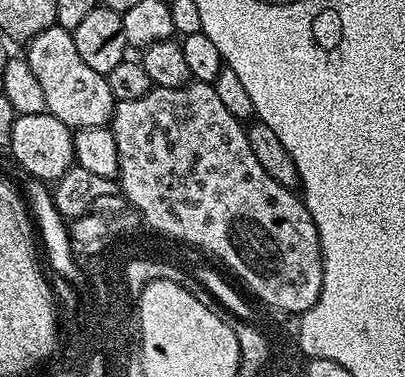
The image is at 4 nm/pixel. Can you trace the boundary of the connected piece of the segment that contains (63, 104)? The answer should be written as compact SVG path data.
M71 35L65 36L64 41L44 41L48 39L37 39L27 42L26 60L30 63L30 71L34 71L34 75L38 75L38 83L42 86L42 92L46 95L46 110L49 113L53 113L58 119L62 119L62 123L66 123L69 129L75 131L77 129L85 129L86 127L98 127L99 125L108 125L112 119L112 112L116 110L116 96L110 91L110 83L107 76L98 71L90 71L90 66L82 60L82 55L78 55L78 47L74 47L74 39Z

